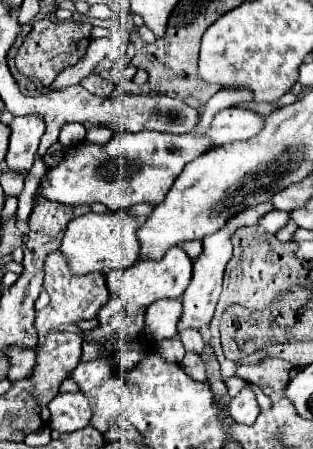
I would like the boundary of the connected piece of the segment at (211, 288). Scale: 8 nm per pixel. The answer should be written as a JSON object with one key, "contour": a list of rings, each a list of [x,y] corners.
{"contour":[[[257,204],[257,206],[247,206],[245,210],[241,210],[239,214],[231,216],[227,220],[227,224],[215,232],[215,234],[207,234],[203,238],[203,252],[201,256],[193,262],[193,278],[191,278],[191,284],[189,288],[185,290],[183,294],[183,314],[181,314],[181,320],[179,320],[179,330],[183,330],[183,326],[197,326],[199,330],[203,326],[207,326],[213,318],[213,312],[215,312],[215,304],[219,300],[219,294],[221,294],[221,278],[223,278],[223,270],[233,254],[233,244],[231,244],[231,236],[235,230],[243,228],[243,226],[255,226],[259,216],[263,216],[265,212],[269,212],[271,206],[267,204]]]}

